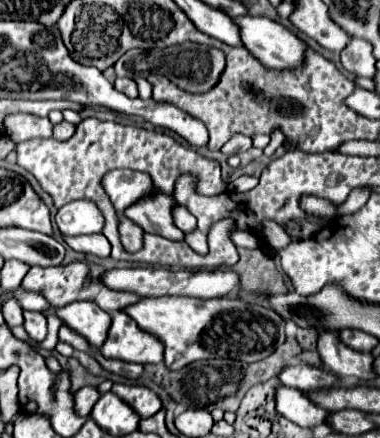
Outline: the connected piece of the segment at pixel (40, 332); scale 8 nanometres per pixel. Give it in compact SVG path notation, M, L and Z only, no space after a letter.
M25 312L25 330L31 340L41 342L47 336L47 320L41 312Z

